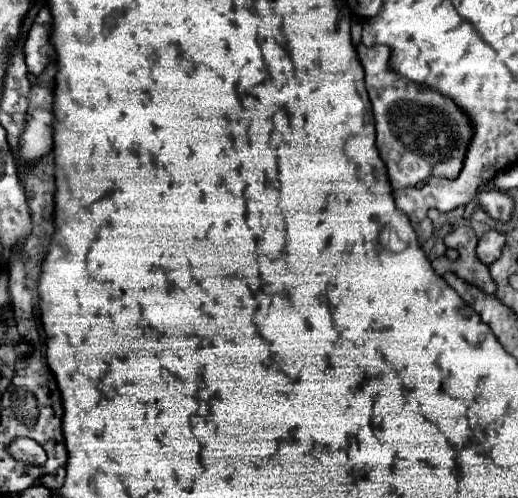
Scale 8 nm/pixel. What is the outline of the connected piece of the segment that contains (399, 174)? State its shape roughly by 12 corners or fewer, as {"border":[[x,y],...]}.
{"border":[[356,52],[390,186],[454,178],[472,138],[450,98]]}

